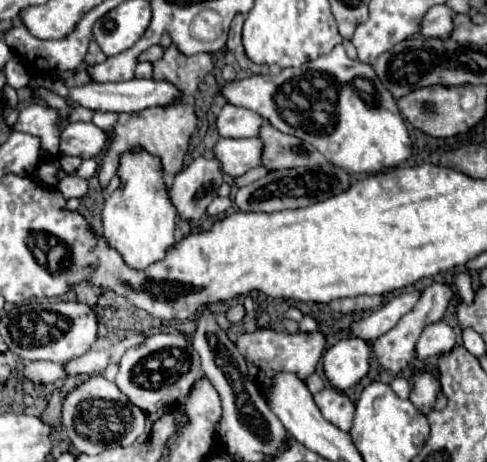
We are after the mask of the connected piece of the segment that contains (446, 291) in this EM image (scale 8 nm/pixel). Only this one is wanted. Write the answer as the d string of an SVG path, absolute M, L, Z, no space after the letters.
M434 281L432 285L428 285L428 287L424 289L424 293L422 293L420 301L416 303L416 307L414 307L410 313L406 313L406 315L398 321L398 325L396 325L394 329L390 329L388 333L384 333L382 337L378 337L378 339L374 341L374 351L376 351L376 355L378 355L378 361L380 361L380 365L382 365L388 373L398 375L398 373L408 365L408 361L410 361L412 355L414 355L414 347L416 347L416 341L418 341L420 333L424 331L424 327L428 327L428 325L432 325L432 323L436 323L436 321L442 319L446 307L448 307L448 301L450 301L452 297L454 297L454 291L452 291L452 287L450 287L448 283L438 283L438 281Z

